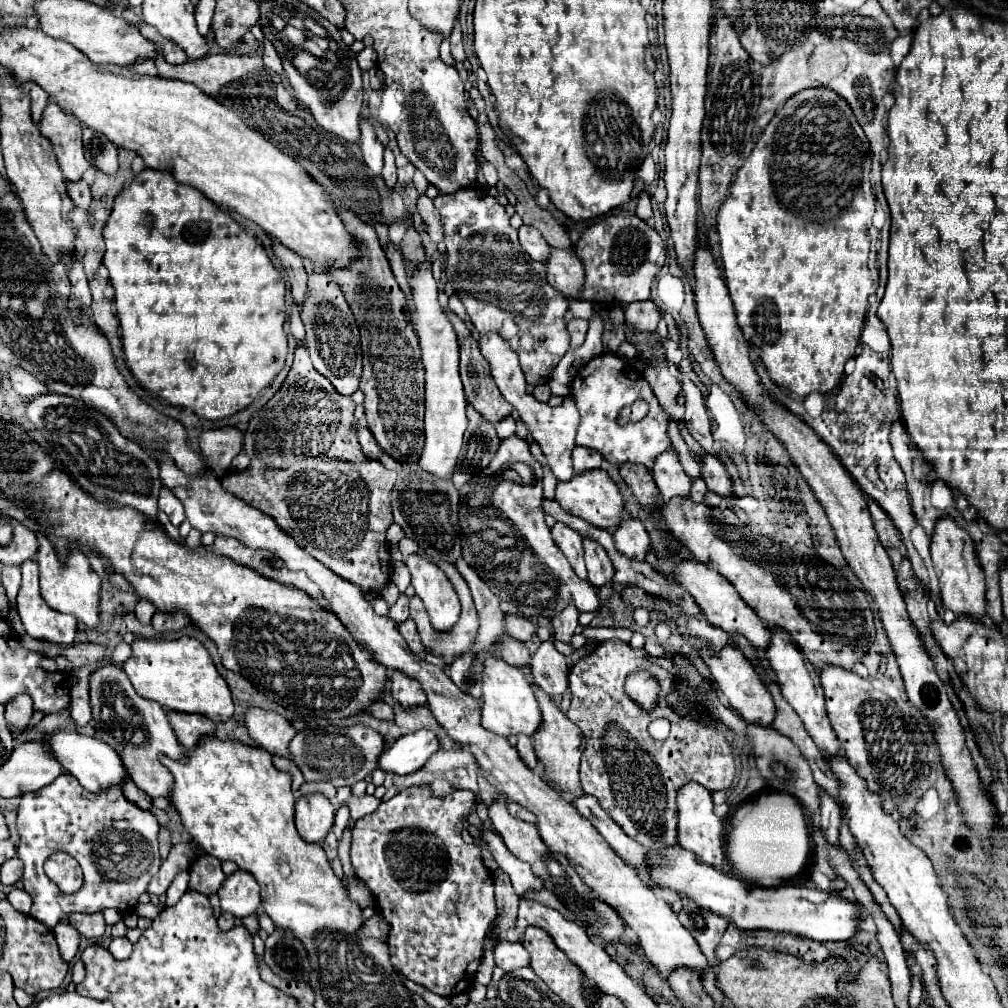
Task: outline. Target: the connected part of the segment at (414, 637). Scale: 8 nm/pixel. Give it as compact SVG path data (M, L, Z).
M407 618L405 622L399 622L399 624L397 624L397 628L399 628L401 636L405 638L407 646L409 646L409 648L411 648L415 654L423 650L423 644L421 644L419 634L417 634L417 628L415 628L415 622L413 622L411 618Z

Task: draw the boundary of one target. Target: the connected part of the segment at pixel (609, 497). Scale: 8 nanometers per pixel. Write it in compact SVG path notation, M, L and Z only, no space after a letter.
M601 468L575 474L567 482L557 482L555 500L559 502L559 506L563 510L567 510L573 516L579 516L579 518L587 520L589 524L593 524L597 528L615 530L619 526L619 520L623 518L623 498L619 494L615 482Z

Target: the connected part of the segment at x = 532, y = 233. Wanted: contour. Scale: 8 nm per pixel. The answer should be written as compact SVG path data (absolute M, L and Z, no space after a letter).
M521 226L519 228L519 242L523 246L523 250L533 258L533 260L539 260L539 262L545 262L547 260L547 252L549 252L549 244L547 240L539 234L539 230L535 230L533 226Z

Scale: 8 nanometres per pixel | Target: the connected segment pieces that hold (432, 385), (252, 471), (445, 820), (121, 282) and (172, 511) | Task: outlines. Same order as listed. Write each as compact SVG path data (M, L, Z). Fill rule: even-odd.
M429 258L415 268L411 274L411 288L413 288L413 306L415 318L413 328L419 334L421 342L421 360L425 366L425 446L419 456L421 470L441 478L451 480L457 468L461 448L463 448L463 432L467 428L465 416L465 392L459 378L459 344L457 334L447 320L443 308L437 300L437 282L429 272Z
M299 352L299 360L293 360L291 370L283 386L275 396L249 420L249 428L243 438L243 454L251 458L251 464L239 474L227 474L221 484L227 492L233 492L245 504L259 508L275 518L275 522L303 546L313 558L331 568L341 578L357 584L361 590L379 594L389 582L391 554L385 544L385 530L393 522L389 494L395 486L397 472L387 470L379 460L369 460L361 452L355 428L355 402L351 396L339 394L327 378L323 378L311 364L307 352ZM341 458L351 462L351 478L329 476L319 478L321 460Z
M413 788L411 790L413 796L409 796L409 792L399 792L395 794L389 802L381 802L381 806L369 814L369 816L363 816L355 822L355 828L353 828L353 840L351 840L351 864L355 868L355 874L359 880L363 880L367 884L367 888L373 892L375 896L375 904L381 912L381 916L389 922L389 936L387 936L387 944L389 944L389 954L391 954L391 964L403 972L407 978L411 978L413 982L425 986L427 990L431 990L433 994L439 994L439 996L455 996L455 994L461 994L465 992L473 980L475 980L475 972L477 972L477 966L481 962L481 956L483 956L483 938L491 932L491 926L493 926L493 920L497 916L497 908L495 908L495 896L493 896L493 876L489 872L489 868L483 864L483 858L481 858L481 850L479 846L471 846L471 844L465 844L463 838L461 838L461 832L463 832L463 824L461 824L461 818L469 816L469 810L473 808L475 804L475 794L469 792L469 790L453 790L451 794L443 796L443 798L435 798L431 794L429 788Z
M143 170L139 176L133 178L131 186L125 188L113 204L111 216L103 228L103 240L105 240L105 254L103 254L103 264L109 270L111 276L111 286L115 290L115 308L117 308L117 318L121 324L123 332L123 352L125 352L125 366L131 370L133 378L147 388L149 392L155 392L155 396L167 400L173 406L189 408L197 416L203 416L207 420L221 420L227 418L243 408L247 408L255 396L271 384L275 374L285 366L287 358L287 336L283 332L283 322L287 318L285 314L285 282L281 280L281 274L277 268L271 264L267 252L263 246L247 236L247 232L225 212L221 212L211 200L203 198L203 194L195 188L181 186L173 180L169 172L159 172L159 170ZM151 212L155 216L155 222L145 224L145 214Z
M163 488L161 494L159 494L159 510L163 510L169 516L169 520L171 520L173 526L179 526L185 520L183 504L167 488Z

